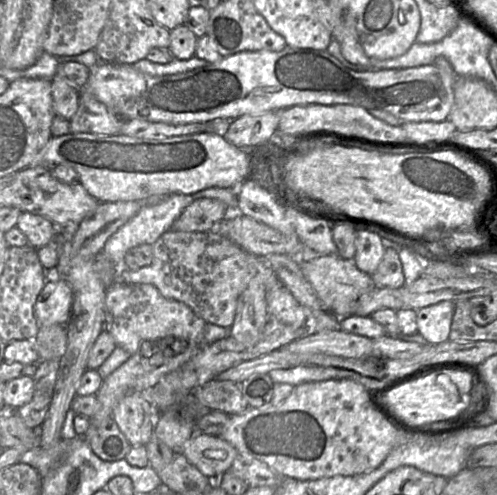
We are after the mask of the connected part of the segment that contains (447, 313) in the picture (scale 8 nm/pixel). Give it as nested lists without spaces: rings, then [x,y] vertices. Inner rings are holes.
[[[444,300],[439,303],[417,309],[417,333],[429,344],[439,344],[449,339],[455,302]]]

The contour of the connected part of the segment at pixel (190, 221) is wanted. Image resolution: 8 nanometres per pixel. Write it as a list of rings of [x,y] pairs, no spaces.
[[[201,198],[189,205],[174,222],[171,230],[184,232],[209,231],[224,218],[227,205],[217,199]]]

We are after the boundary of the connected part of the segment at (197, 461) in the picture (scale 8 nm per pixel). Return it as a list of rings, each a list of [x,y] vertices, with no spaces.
[[[197,432],[183,446],[183,455],[205,476],[217,479],[227,473],[239,452],[218,435]]]

